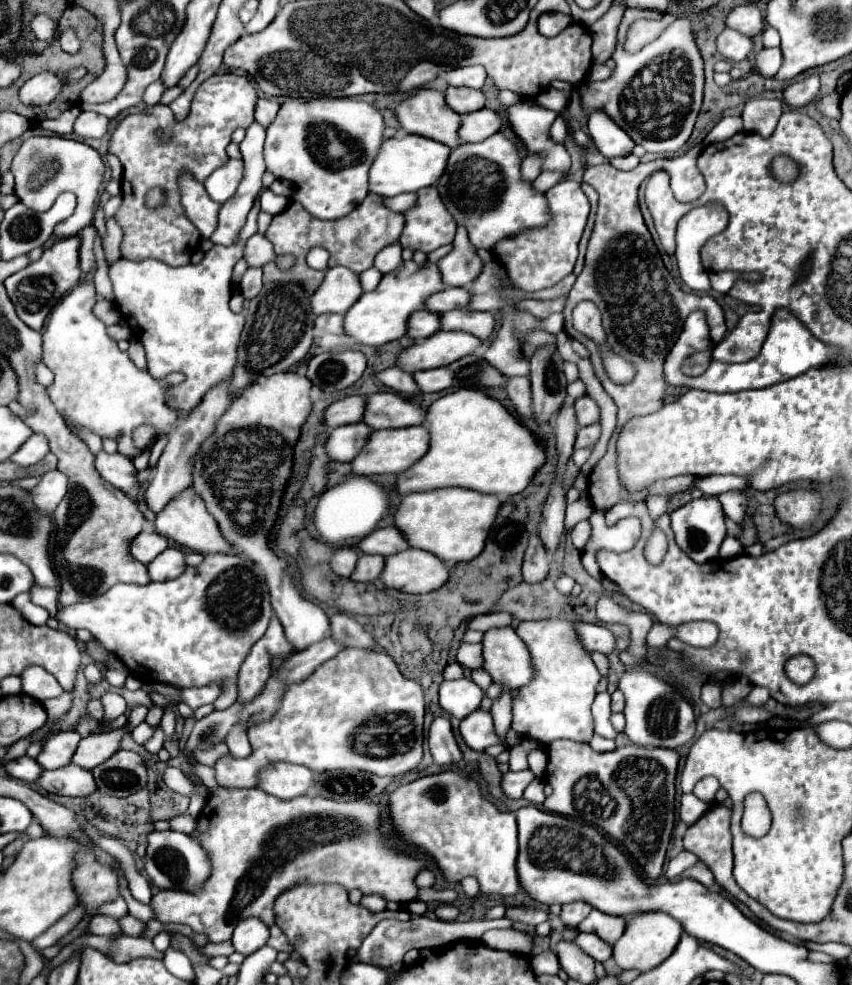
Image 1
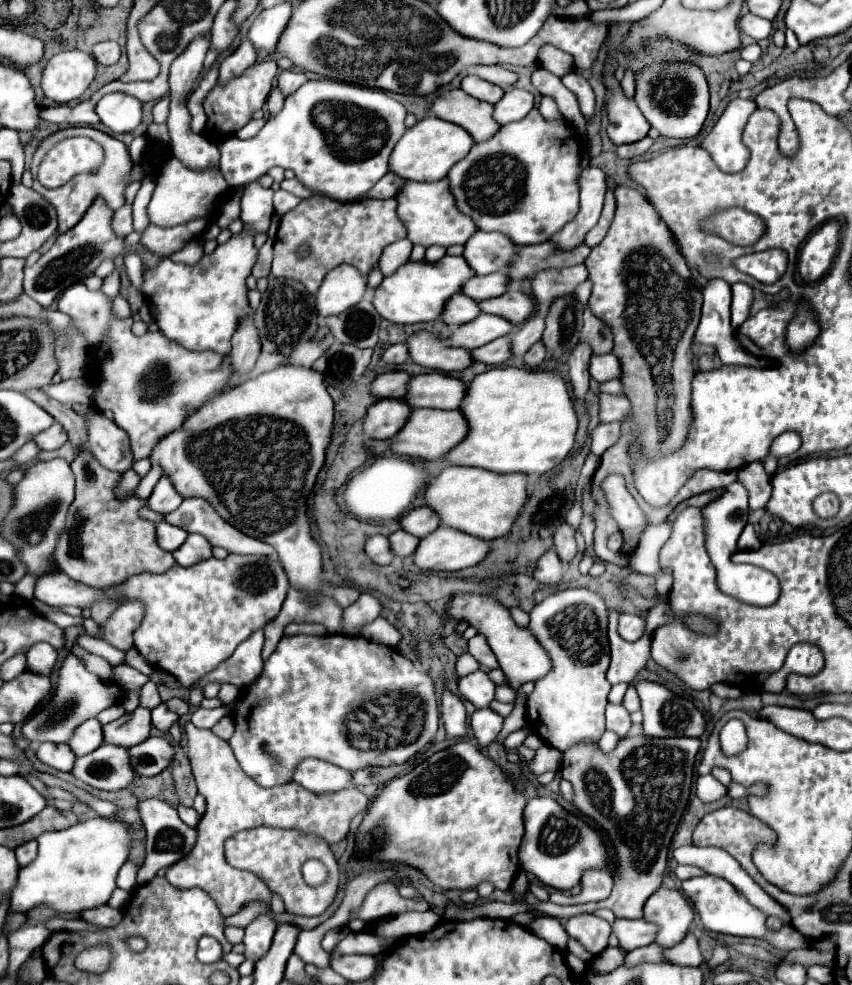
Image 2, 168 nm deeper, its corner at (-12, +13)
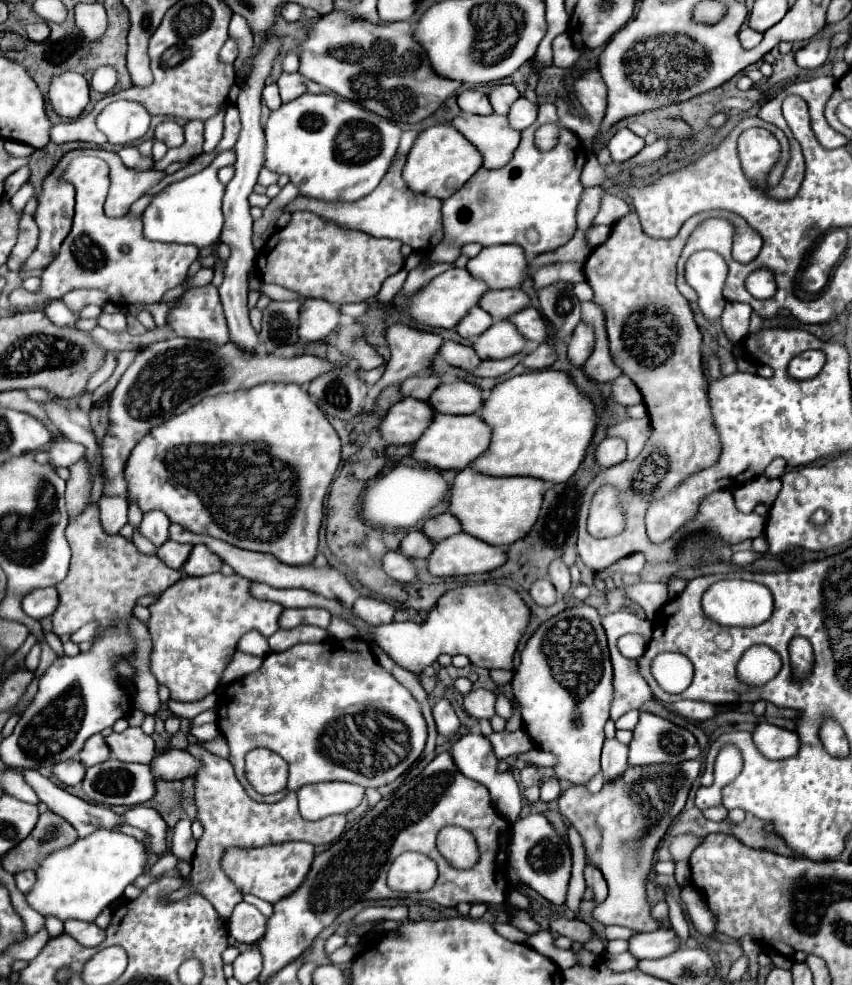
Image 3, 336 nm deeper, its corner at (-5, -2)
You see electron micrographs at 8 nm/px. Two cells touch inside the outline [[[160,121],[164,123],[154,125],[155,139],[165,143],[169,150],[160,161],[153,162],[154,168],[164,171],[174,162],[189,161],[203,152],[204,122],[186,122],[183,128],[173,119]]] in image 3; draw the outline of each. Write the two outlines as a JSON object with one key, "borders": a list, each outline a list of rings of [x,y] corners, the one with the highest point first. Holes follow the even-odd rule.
{"borders":[[[[162,119],[164,123],[154,125],[155,139],[166,144],[167,148],[178,148],[185,141],[185,128],[173,119]]],[[[195,120],[186,122],[185,125],[184,143],[178,148],[169,148],[160,161],[153,162],[154,168],[164,171],[174,162],[189,161],[203,152],[204,122]]]]}

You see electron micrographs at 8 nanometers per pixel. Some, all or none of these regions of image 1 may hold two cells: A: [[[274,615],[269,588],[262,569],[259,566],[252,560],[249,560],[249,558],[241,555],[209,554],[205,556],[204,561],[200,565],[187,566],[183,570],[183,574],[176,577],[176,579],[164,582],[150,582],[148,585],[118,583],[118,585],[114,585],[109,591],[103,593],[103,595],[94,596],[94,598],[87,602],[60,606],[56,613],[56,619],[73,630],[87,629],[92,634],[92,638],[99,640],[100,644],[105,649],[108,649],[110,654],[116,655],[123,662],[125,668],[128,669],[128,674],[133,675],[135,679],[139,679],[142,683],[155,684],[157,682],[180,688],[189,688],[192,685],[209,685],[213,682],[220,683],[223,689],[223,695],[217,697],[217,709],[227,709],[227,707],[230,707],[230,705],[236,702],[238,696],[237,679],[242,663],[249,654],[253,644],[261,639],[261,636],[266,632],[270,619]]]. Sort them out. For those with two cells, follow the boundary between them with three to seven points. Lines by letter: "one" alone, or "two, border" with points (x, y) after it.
A: one

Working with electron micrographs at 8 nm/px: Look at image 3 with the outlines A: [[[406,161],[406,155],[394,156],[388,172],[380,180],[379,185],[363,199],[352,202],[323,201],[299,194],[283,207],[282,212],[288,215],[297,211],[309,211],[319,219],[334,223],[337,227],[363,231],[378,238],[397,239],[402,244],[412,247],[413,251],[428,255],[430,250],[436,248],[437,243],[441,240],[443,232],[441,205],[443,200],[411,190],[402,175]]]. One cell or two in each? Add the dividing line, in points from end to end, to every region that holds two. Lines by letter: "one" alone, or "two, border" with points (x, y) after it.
A: one

